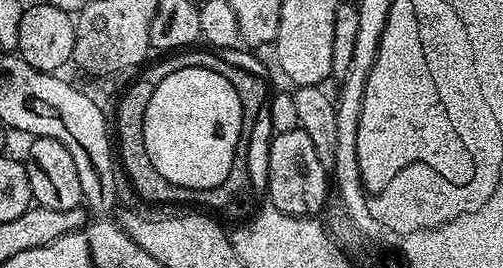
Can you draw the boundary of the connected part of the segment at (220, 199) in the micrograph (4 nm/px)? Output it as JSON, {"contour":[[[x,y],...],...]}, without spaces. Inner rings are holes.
{"contour":[[[229,60],[216,61],[216,70],[235,86],[235,94],[239,94],[239,106],[243,106],[243,126],[241,127],[241,137],[235,150],[235,158],[231,166],[231,174],[219,186],[208,188],[207,190],[195,190],[187,188],[183,184],[172,184],[151,166],[151,158],[147,158],[147,146],[143,142],[143,118],[147,110],[147,102],[151,102],[153,84],[143,78],[137,78],[129,85],[116,101],[117,117],[112,117],[111,124],[115,129],[115,156],[119,161],[120,171],[129,179],[131,187],[137,191],[137,196],[141,200],[146,200],[149,204],[185,204],[181,206],[196,206],[201,210],[208,210],[210,213],[218,214],[222,212],[229,220],[241,222],[252,217],[255,212],[253,203],[257,196],[253,193],[253,172],[249,169],[249,139],[253,136],[253,131],[257,128],[257,119],[262,119],[267,108],[267,101],[271,96],[271,89],[266,77],[253,72],[248,72],[245,68],[240,68],[237,64],[232,64]]]}

